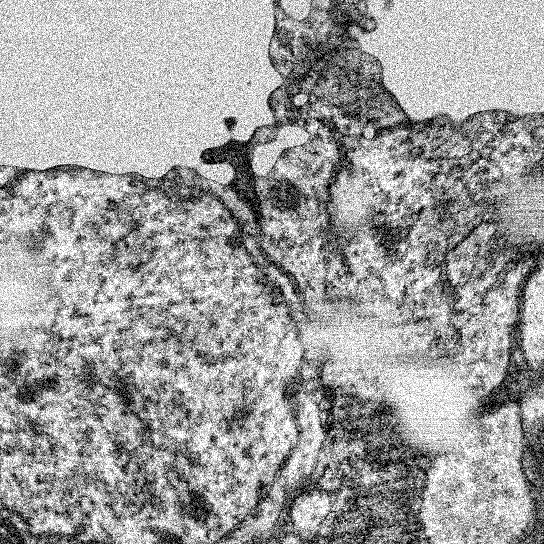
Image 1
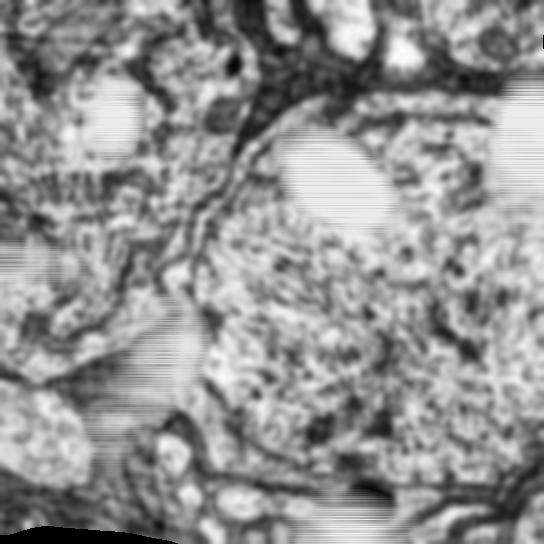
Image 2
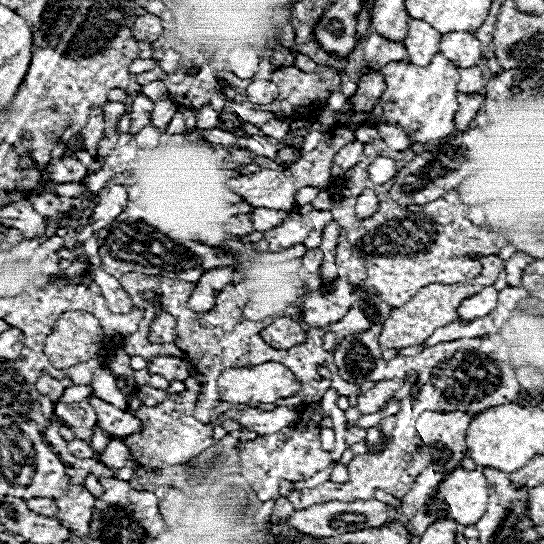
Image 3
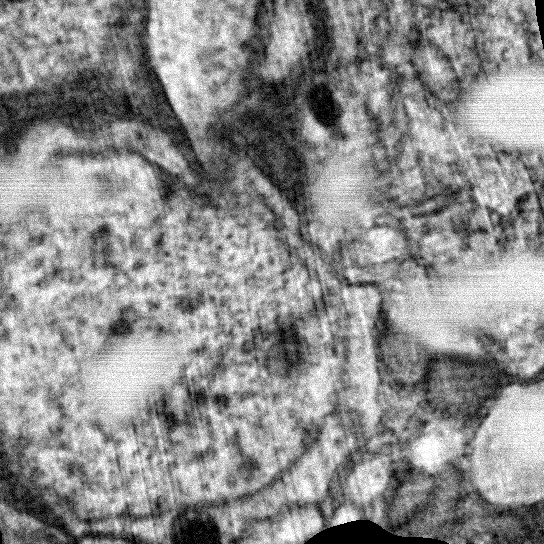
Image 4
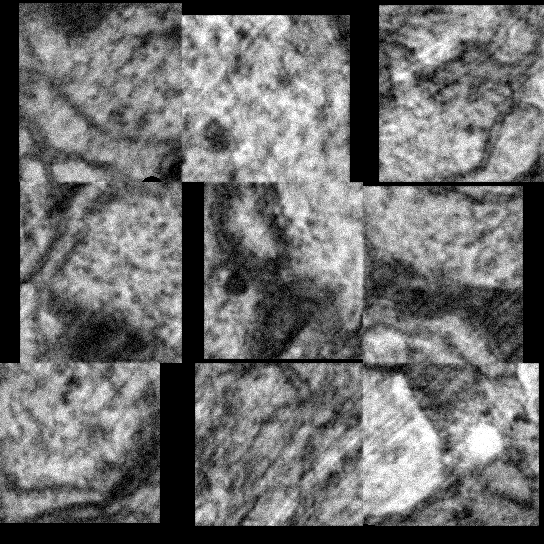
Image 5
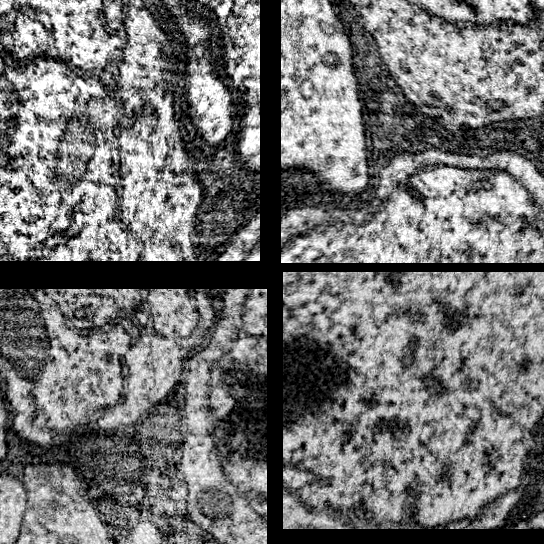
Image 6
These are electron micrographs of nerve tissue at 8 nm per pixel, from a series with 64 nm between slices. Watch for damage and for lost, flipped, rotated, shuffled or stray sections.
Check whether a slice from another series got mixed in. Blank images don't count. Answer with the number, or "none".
3

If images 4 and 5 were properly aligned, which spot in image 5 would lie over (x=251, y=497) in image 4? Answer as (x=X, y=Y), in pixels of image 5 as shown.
(x=120, y=142)

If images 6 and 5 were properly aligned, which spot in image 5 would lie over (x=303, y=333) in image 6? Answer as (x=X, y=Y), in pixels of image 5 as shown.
(x=108, y=299)

